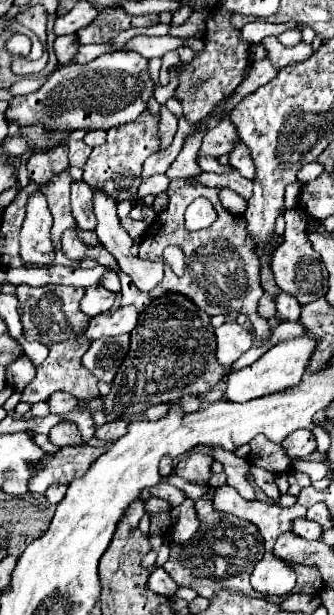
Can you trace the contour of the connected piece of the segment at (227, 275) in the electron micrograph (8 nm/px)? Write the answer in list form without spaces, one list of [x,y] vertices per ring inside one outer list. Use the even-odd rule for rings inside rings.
[[[171,180],[167,194],[169,194],[169,206],[149,226],[149,230],[141,242],[141,248],[139,248],[139,258],[161,260],[165,246],[175,244],[185,252],[187,268],[185,268],[183,276],[175,276],[171,268],[165,268],[165,278],[151,292],[151,298],[161,298],[163,294],[169,294],[169,292],[183,294],[195,306],[199,306],[199,310],[203,310],[207,314],[209,314],[209,310],[213,310],[211,314],[219,314],[219,306],[223,306],[225,310],[233,308],[235,312],[247,314],[251,318],[257,342],[259,344],[267,342],[271,330],[267,326],[267,320],[263,320],[257,314],[257,302],[263,296],[263,288],[259,282],[259,266],[255,266],[255,250],[251,250],[251,238],[247,238],[243,216],[235,216],[221,206],[219,188],[207,188],[207,186],[197,184],[195,180]],[[199,196],[211,200],[211,204],[217,212],[217,220],[209,228],[189,232],[185,228],[183,214],[185,214],[187,206]]]

